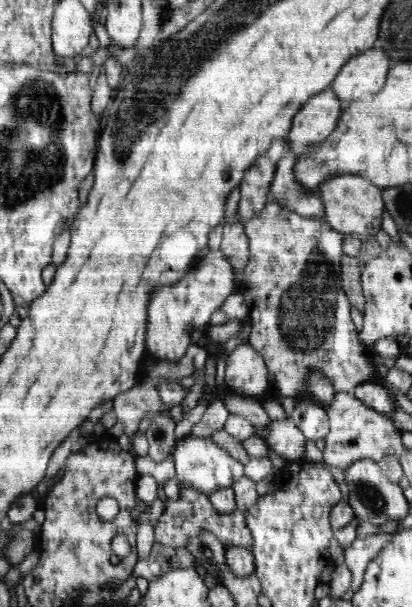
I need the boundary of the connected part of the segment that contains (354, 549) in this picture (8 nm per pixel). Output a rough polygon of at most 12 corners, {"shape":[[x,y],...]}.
{"shape":[[391,534],[356,539],[344,550],[350,590],[363,583],[368,563],[393,540]]}

